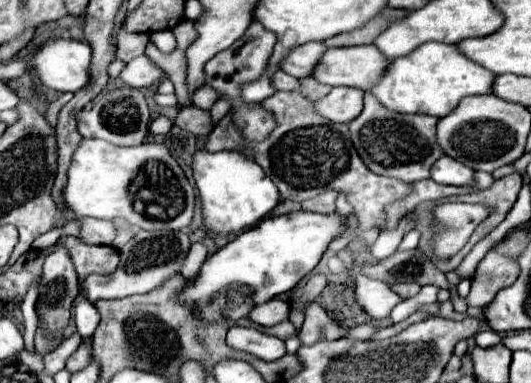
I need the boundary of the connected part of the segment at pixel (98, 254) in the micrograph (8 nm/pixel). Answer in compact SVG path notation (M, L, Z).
M62 236L56 244L64 244L68 248L68 254L72 256L74 268L78 272L80 285L84 282L84 276L88 276L88 272L112 274L116 270L116 260L120 254L112 246L88 246L74 236Z

